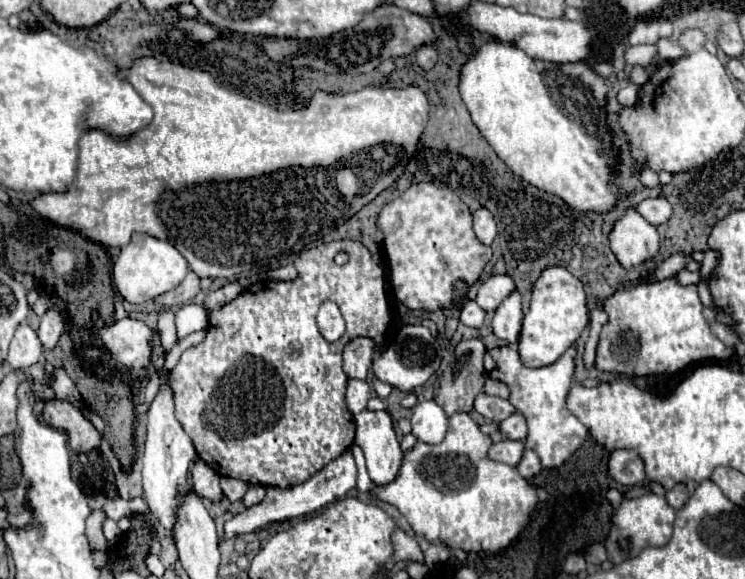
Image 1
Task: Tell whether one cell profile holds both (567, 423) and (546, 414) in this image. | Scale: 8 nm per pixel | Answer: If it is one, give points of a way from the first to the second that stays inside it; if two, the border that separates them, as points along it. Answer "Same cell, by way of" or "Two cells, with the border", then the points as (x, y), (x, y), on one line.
Same cell, by way of (551, 432)

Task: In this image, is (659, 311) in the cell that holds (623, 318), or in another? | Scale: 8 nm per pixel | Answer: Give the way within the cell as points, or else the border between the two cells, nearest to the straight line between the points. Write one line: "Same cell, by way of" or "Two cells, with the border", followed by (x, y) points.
Same cell, by way of (641, 318)

